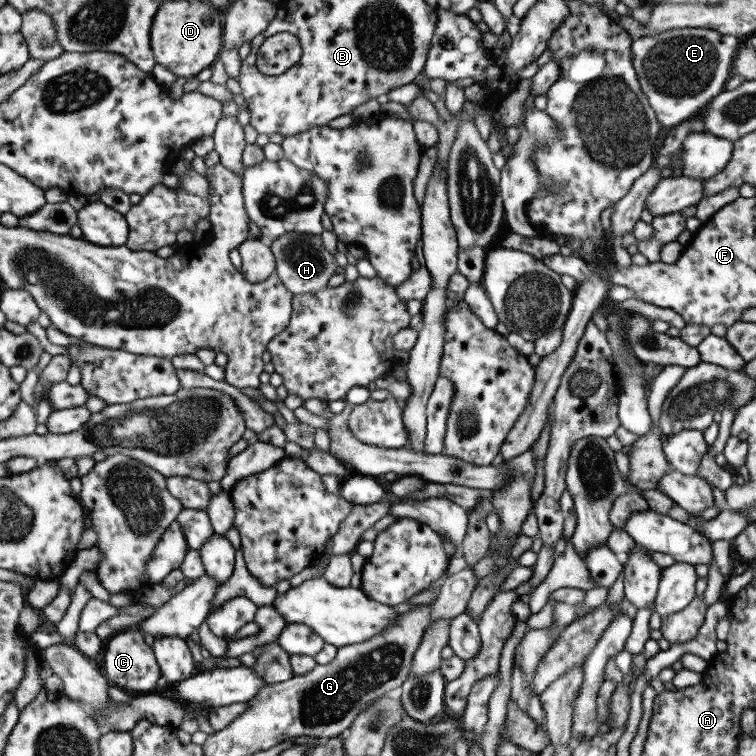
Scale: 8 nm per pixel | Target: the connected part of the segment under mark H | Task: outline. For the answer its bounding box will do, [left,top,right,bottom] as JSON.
[269,232,337,295]

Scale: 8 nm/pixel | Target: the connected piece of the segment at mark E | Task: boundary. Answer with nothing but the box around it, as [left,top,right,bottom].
[631,28,737,127]

